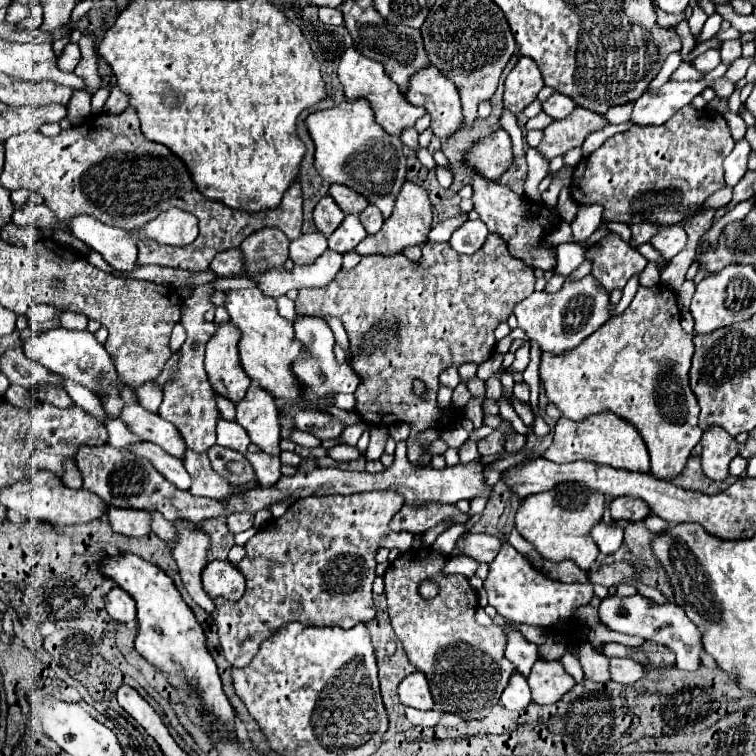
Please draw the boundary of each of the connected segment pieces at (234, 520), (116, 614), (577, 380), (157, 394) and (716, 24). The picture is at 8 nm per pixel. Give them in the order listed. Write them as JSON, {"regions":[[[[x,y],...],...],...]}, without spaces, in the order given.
{"regions":[[[[238,512],[238,514],[230,514],[228,516],[228,528],[232,534],[238,534],[242,530],[248,530],[254,526],[254,514],[248,512]]],[[[114,586],[106,596],[106,612],[116,622],[132,622],[132,620],[136,620],[136,604],[134,604],[134,600],[118,586]]],[[[666,286],[638,288],[626,312],[622,316],[610,318],[600,330],[590,336],[590,340],[584,340],[572,352],[564,352],[560,356],[542,352],[540,378],[546,388],[548,400],[556,404],[566,418],[582,420],[590,414],[614,412],[616,416],[628,420],[638,430],[648,448],[652,474],[662,480],[674,480],[682,474],[690,450],[702,438],[702,430],[698,428],[700,408],[688,384],[688,370],[694,352],[692,338],[692,334],[686,334],[680,328],[680,308],[674,290]]],[[[150,380],[146,384],[140,384],[140,386],[128,386],[140,400],[140,404],[148,410],[148,412],[158,412],[158,406],[162,404],[162,390],[160,386]]],[[[712,14],[712,16],[706,20],[706,24],[704,24],[704,28],[700,30],[700,34],[696,36],[696,44],[702,44],[702,42],[714,38],[714,36],[720,32],[720,24],[722,24],[722,16],[720,16],[720,14]]]]}

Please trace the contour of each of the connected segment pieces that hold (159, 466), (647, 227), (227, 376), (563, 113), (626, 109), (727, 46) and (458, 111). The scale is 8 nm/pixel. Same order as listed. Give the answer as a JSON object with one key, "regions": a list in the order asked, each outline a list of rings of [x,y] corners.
{"regions":[[[[142,442],[142,444],[136,444],[136,446],[128,446],[134,454],[142,456],[142,458],[148,458],[152,462],[152,466],[164,476],[168,478],[174,486],[178,486],[180,490],[190,490],[190,474],[186,472],[182,460],[162,452],[162,448],[158,448],[156,444],[150,444],[150,442]]],[[[634,224],[634,226],[630,226],[630,230],[632,230],[630,246],[638,248],[640,244],[648,242],[658,232],[658,226],[654,226],[654,224]]],[[[230,322],[218,324],[214,338],[206,344],[204,360],[212,388],[234,404],[244,398],[250,386],[250,378],[238,360],[238,336],[238,328],[234,328]]],[[[554,92],[554,94],[542,104],[542,108],[544,108],[544,112],[546,112],[552,120],[562,120],[562,118],[566,118],[566,116],[574,110],[574,102],[572,102],[568,96]]],[[[630,102],[630,104],[624,104],[624,106],[616,106],[616,108],[610,108],[608,112],[606,112],[606,120],[608,120],[608,124],[622,124],[622,122],[626,122],[628,120],[628,116],[630,116],[630,112],[632,112],[632,104],[634,102]]],[[[726,40],[722,44],[720,54],[722,54],[722,60],[724,62],[734,62],[736,58],[742,56],[742,42],[740,40]]],[[[428,66],[410,78],[410,88],[406,94],[408,102],[426,108],[432,116],[432,132],[438,138],[448,138],[462,128],[462,106],[458,90],[438,68]]]]}

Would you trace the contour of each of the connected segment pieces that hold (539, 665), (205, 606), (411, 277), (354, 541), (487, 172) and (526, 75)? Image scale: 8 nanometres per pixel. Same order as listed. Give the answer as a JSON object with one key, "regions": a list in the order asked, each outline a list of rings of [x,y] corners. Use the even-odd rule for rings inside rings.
{"regions":[[[[538,660],[528,676],[532,700],[536,704],[554,704],[574,686],[574,678],[564,670],[560,662]]],[[[180,528],[178,530],[178,540],[172,544],[172,554],[178,564],[182,584],[192,596],[192,600],[208,614],[214,612],[214,600],[204,592],[200,574],[206,566],[206,552],[210,546],[208,534],[192,528]]],[[[490,234],[484,242],[484,246],[472,254],[472,256],[464,256],[464,254],[458,254],[456,250],[452,250],[450,244],[438,244],[438,242],[426,242],[424,248],[422,248],[422,264],[412,264],[406,256],[402,254],[396,254],[396,256],[362,256],[360,264],[352,270],[340,270],[336,274],[336,278],[328,284],[328,286],[322,286],[322,288],[300,288],[298,290],[298,298],[296,298],[296,310],[298,314],[330,314],[330,316],[338,316],[346,328],[346,334],[348,334],[348,340],[350,340],[350,352],[352,352],[352,358],[350,358],[350,366],[358,372],[358,376],[362,376],[362,384],[356,388],[354,396],[356,396],[356,412],[360,414],[360,418],[364,422],[373,426],[386,426],[389,427],[392,424],[406,423],[410,426],[410,436],[406,440],[406,446],[408,446],[408,460],[416,466],[430,466],[430,460],[432,460],[432,454],[428,452],[428,444],[418,444],[418,434],[428,430],[428,428],[438,428],[442,426],[452,426],[454,422],[436,422],[445,421],[449,418],[459,415],[459,411],[452,406],[449,408],[441,408],[437,402],[436,391],[439,387],[439,376],[442,370],[446,370],[448,366],[455,365],[456,367],[466,362],[474,362],[478,365],[485,362],[494,352],[494,330],[498,324],[506,322],[508,316],[512,314],[514,310],[514,304],[518,304],[518,300],[530,296],[534,292],[534,270],[528,268],[522,260],[514,258],[510,252],[508,252],[508,246],[504,240],[500,240],[496,234]],[[414,380],[422,380],[426,384],[426,392],[422,396],[414,394]]],[[[393,490],[356,493],[352,495],[308,496],[288,506],[286,514],[260,528],[256,536],[246,544],[246,558],[238,564],[246,578],[246,592],[238,602],[218,598],[214,622],[220,634],[220,646],[226,660],[242,668],[256,656],[260,644],[270,638],[286,622],[304,622],[310,626],[336,624],[340,628],[352,628],[358,622],[374,618],[376,608],[372,600],[372,582],[376,570],[376,552],[380,548],[398,548],[406,552],[412,548],[414,536],[410,532],[392,534],[388,524],[400,510],[404,498]]],[[[496,128],[492,134],[478,138],[468,148],[464,154],[464,164],[482,178],[498,180],[512,164],[512,158],[512,140],[508,132]]],[[[520,58],[514,70],[506,78],[504,90],[504,106],[510,108],[514,114],[520,114],[528,104],[536,100],[536,94],[544,86],[542,74],[534,60]]]]}

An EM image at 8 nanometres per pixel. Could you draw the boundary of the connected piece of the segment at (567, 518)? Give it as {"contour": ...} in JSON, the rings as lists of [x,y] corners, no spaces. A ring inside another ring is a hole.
{"contour":[[[558,484],[550,492],[526,496],[516,512],[516,530],[538,548],[538,552],[550,562],[572,560],[580,570],[588,570],[596,558],[598,548],[590,536],[590,528],[602,520],[604,494],[590,492],[582,484]]]}

